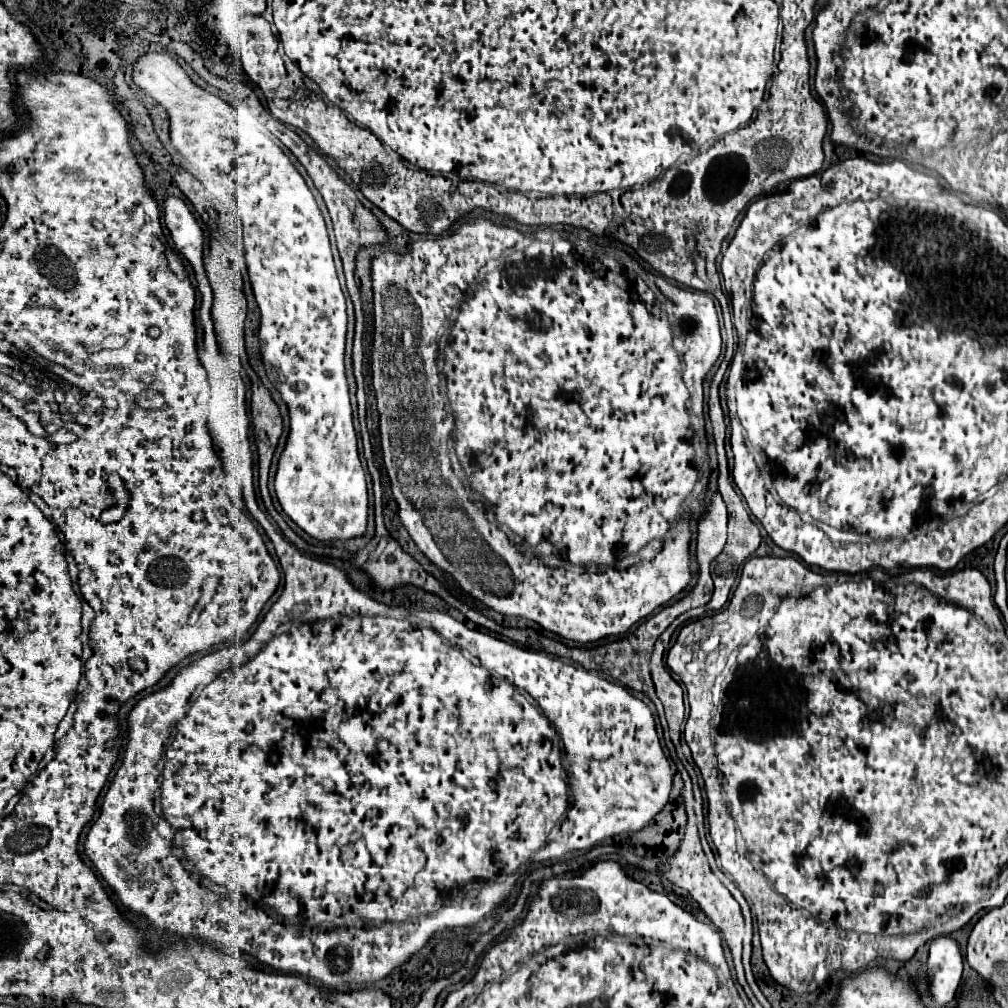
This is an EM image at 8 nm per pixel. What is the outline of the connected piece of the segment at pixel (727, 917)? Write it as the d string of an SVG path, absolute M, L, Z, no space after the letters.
M684 781L686 785L686 793L684 793L684 799L686 799L686 813L688 813L688 827L686 827L686 835L680 843L680 849L674 857L670 857L664 865L664 877L668 881L672 881L674 885L686 889L692 899L700 905L700 909L706 913L706 917L718 927L718 931L722 933L728 949L732 951L732 959L734 959L734 965L742 965L742 935L744 935L744 919L742 919L742 913L740 913L740 905L734 901L734 897L730 895L730 891L718 881L718 877L710 871L708 867L708 859L703 851L702 845L700 845L700 839L698 839L698 827L696 827L696 815L694 815L694 809L692 809L692 803L694 803L694 797L692 797L692 783L690 781Z

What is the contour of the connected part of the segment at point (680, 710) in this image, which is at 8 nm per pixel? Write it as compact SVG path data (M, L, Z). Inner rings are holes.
M654 650L651 656L652 681L666 715L670 737L680 737L680 725L684 721L684 703L682 703L682 687L672 679L665 665L663 652Z

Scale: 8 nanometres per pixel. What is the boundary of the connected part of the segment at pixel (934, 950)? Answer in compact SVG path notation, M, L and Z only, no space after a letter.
M938 937L930 945L928 975L930 975L930 997L934 1007L946 1007L960 985L962 977L962 955L954 939Z

